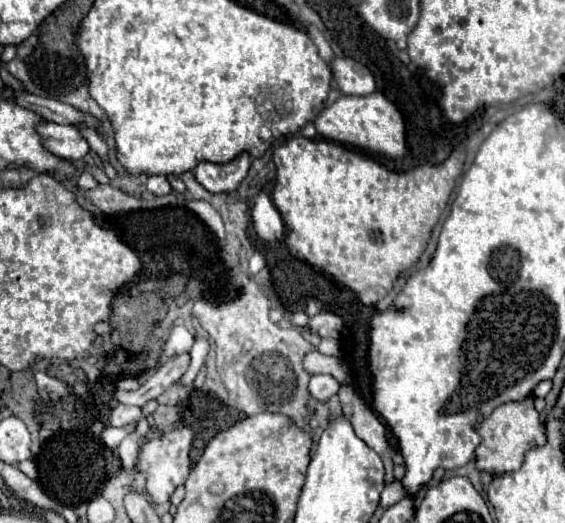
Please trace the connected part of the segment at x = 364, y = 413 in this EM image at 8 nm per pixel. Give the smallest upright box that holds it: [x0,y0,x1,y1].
[337,386,393,484]

